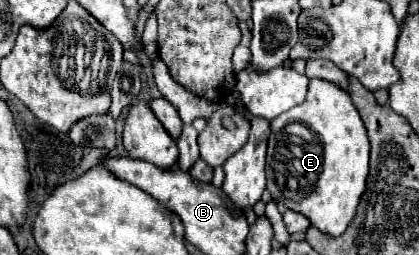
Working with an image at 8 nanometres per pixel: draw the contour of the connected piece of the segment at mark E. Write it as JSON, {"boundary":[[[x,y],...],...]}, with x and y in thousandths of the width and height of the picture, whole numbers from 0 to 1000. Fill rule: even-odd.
{"boundary":[[[740,310],[730,396],[706,412],[702,427],[683,435],[649,467],[649,522],[640,545],[640,608],[635,608],[635,702],[649,780],[678,796],[687,820],[711,827],[740,859],[749,890],[783,922],[816,922],[840,867],[854,788],[874,733],[878,694],[878,608],[883,608],[883,553],[869,514],[869,482],[859,443],[850,435],[831,357],[811,349],[811,333],[783,325],[773,310]],[[721,482],[749,522],[749,553],[726,553],[716,529],[687,522],[687,490]]]}

